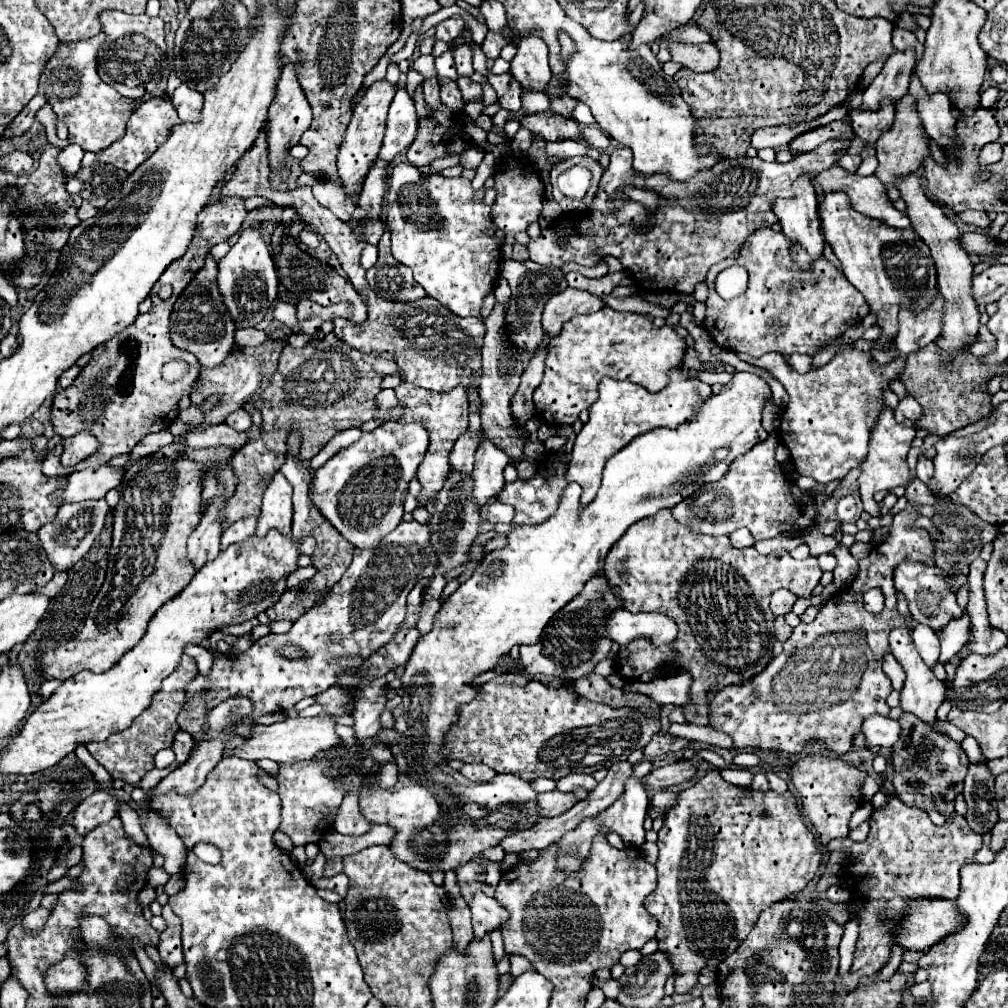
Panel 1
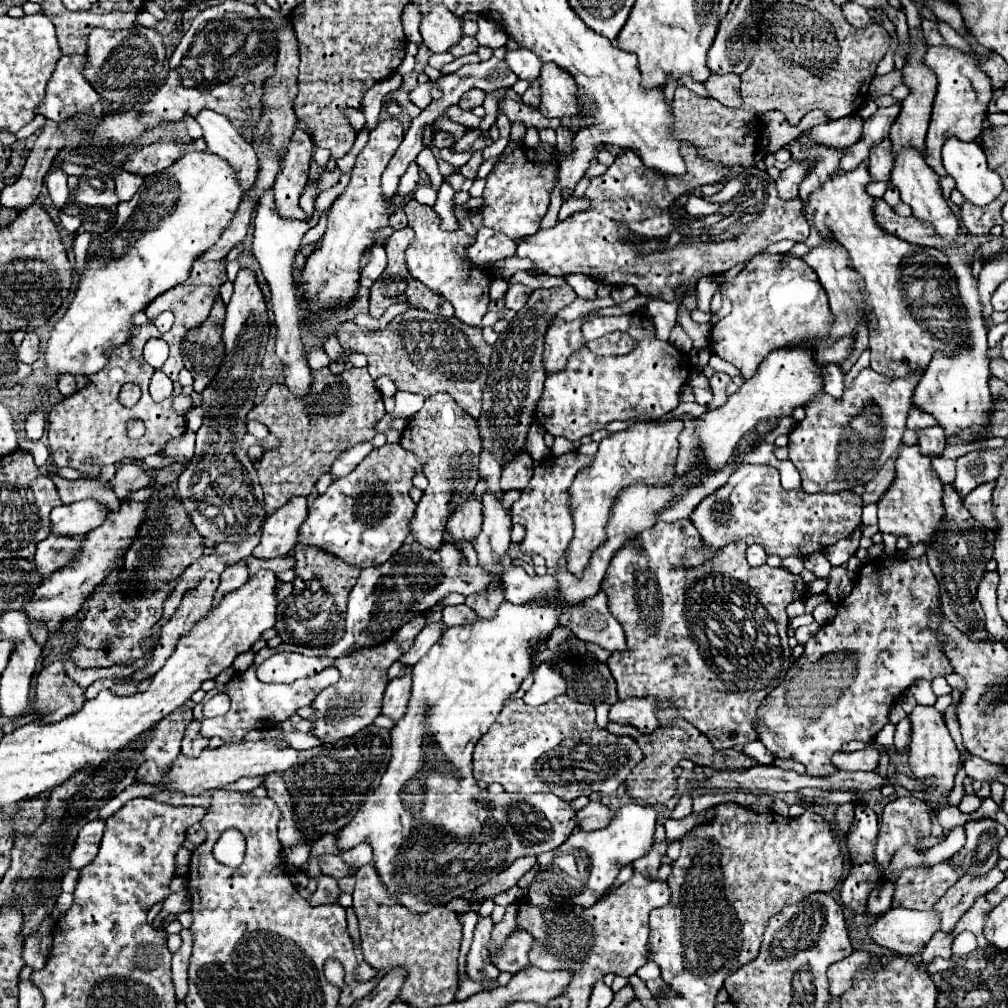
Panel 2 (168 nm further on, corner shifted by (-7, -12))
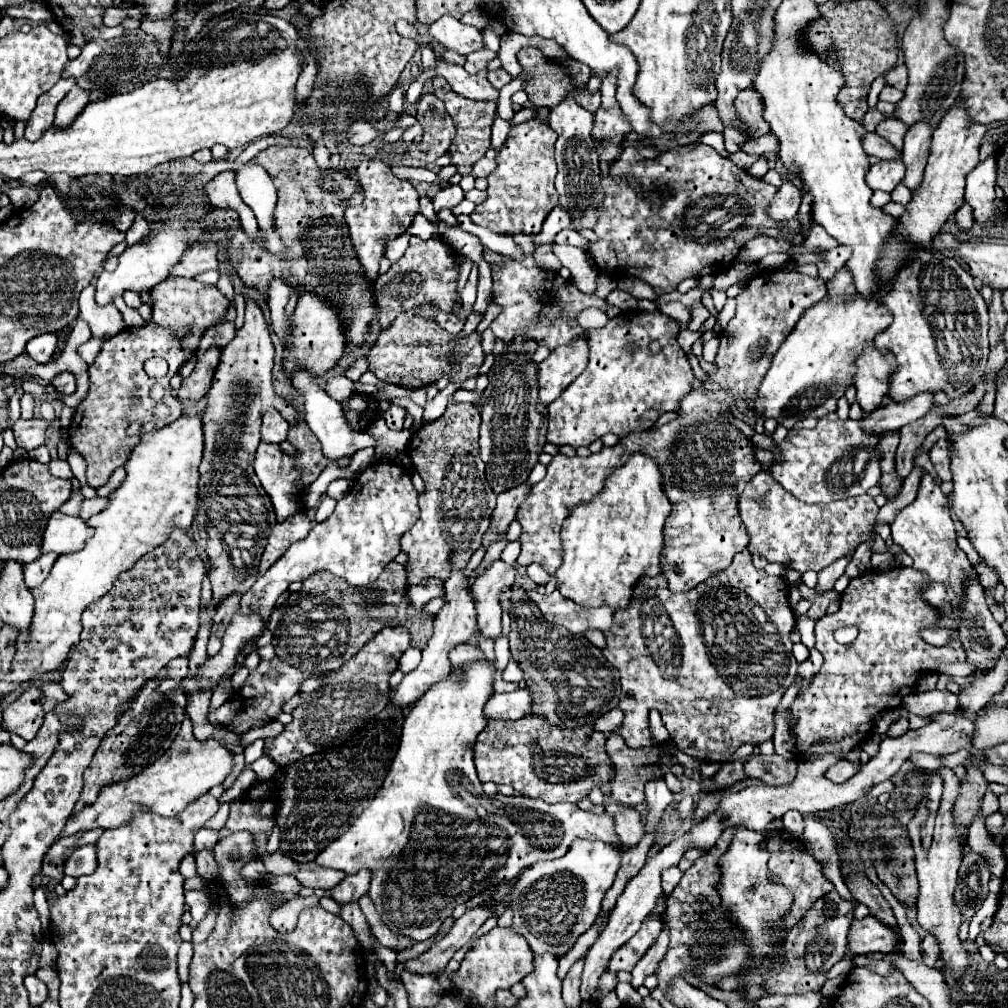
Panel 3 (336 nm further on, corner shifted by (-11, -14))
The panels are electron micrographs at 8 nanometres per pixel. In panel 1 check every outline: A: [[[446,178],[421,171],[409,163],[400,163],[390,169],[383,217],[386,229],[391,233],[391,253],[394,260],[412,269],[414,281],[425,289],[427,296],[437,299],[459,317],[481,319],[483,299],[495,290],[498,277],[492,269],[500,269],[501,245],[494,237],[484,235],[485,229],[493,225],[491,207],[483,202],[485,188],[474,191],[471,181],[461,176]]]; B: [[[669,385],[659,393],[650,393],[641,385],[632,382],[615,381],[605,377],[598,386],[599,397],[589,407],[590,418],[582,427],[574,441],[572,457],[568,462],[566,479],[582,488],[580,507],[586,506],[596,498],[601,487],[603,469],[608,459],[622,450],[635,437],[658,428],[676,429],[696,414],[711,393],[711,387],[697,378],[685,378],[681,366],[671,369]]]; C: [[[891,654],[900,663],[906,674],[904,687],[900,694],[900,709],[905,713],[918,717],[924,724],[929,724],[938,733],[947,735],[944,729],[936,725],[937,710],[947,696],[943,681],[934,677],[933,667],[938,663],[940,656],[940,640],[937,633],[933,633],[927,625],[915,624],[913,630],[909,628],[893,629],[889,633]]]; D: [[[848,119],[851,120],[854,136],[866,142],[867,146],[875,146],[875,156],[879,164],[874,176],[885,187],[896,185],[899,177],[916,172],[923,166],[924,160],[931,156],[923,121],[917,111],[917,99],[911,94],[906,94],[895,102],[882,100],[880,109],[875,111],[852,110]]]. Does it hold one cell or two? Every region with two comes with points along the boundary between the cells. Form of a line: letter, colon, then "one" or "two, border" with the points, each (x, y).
A: one
B: one
C: two, border (911, 630), (912, 643), (920, 659), (932, 669)
D: two, border (895, 102), (892, 123), (874, 143), (875, 145)

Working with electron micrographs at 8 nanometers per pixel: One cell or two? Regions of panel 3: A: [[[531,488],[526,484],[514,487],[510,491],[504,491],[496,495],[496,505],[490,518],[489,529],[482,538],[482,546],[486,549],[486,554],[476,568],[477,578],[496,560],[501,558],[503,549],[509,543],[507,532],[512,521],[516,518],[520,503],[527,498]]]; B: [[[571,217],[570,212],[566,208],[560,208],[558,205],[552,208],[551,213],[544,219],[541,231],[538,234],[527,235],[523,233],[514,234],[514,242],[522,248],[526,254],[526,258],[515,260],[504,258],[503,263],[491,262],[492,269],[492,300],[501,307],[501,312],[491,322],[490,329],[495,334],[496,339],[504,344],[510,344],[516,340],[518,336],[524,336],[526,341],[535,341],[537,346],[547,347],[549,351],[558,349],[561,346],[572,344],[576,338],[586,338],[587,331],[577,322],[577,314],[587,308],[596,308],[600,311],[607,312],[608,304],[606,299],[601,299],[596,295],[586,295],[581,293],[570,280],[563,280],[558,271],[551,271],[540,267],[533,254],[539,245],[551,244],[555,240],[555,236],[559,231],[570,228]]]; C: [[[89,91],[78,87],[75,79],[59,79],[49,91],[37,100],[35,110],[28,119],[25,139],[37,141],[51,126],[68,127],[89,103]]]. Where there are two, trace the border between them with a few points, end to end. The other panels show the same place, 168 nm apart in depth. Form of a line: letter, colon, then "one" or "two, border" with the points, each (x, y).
A: two, border (506, 533), (493, 542), (486, 550)
B: one
C: two, border (75, 83), (55, 107), (54, 125)

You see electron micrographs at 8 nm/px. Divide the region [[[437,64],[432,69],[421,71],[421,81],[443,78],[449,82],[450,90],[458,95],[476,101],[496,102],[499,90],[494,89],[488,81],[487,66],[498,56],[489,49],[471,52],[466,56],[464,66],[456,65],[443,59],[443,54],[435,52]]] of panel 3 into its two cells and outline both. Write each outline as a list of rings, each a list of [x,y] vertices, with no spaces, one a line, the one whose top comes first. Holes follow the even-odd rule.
[[[480,49],[480,51],[471,52],[466,56],[466,63],[464,64],[465,71],[471,75],[487,70],[487,66],[492,59],[495,59],[498,53],[489,49]]]
[[[435,52],[437,64],[432,69],[421,71],[421,81],[443,78],[449,82],[450,90],[458,95],[476,101],[496,102],[499,98],[499,90],[494,89],[488,81],[488,71],[483,70],[471,75],[465,71],[464,66],[456,65],[443,59],[443,54]]]

